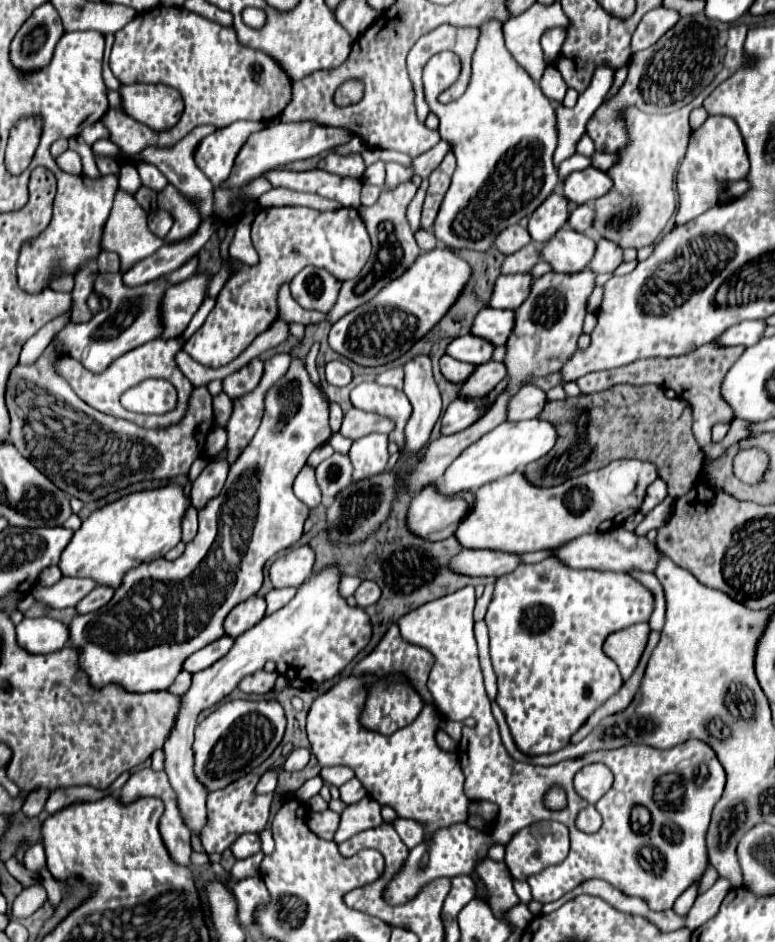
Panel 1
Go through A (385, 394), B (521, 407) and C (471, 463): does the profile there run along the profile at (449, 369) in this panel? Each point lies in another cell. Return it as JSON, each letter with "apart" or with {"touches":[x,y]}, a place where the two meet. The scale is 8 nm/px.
{"A":"apart","B":"apart","C":"apart"}

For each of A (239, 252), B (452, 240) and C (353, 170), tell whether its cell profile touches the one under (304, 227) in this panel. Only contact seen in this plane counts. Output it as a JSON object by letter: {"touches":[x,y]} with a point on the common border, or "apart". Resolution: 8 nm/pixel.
{"A":{"touches":[252,244]},"B":"apart","C":"apart"}

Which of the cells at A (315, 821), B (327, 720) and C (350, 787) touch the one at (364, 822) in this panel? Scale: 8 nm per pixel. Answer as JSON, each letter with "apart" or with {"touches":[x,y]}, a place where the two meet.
{"A":{"touches":[336,828]},"B":{"touches":[374,800]},"C":{"touches":[356,801]}}

